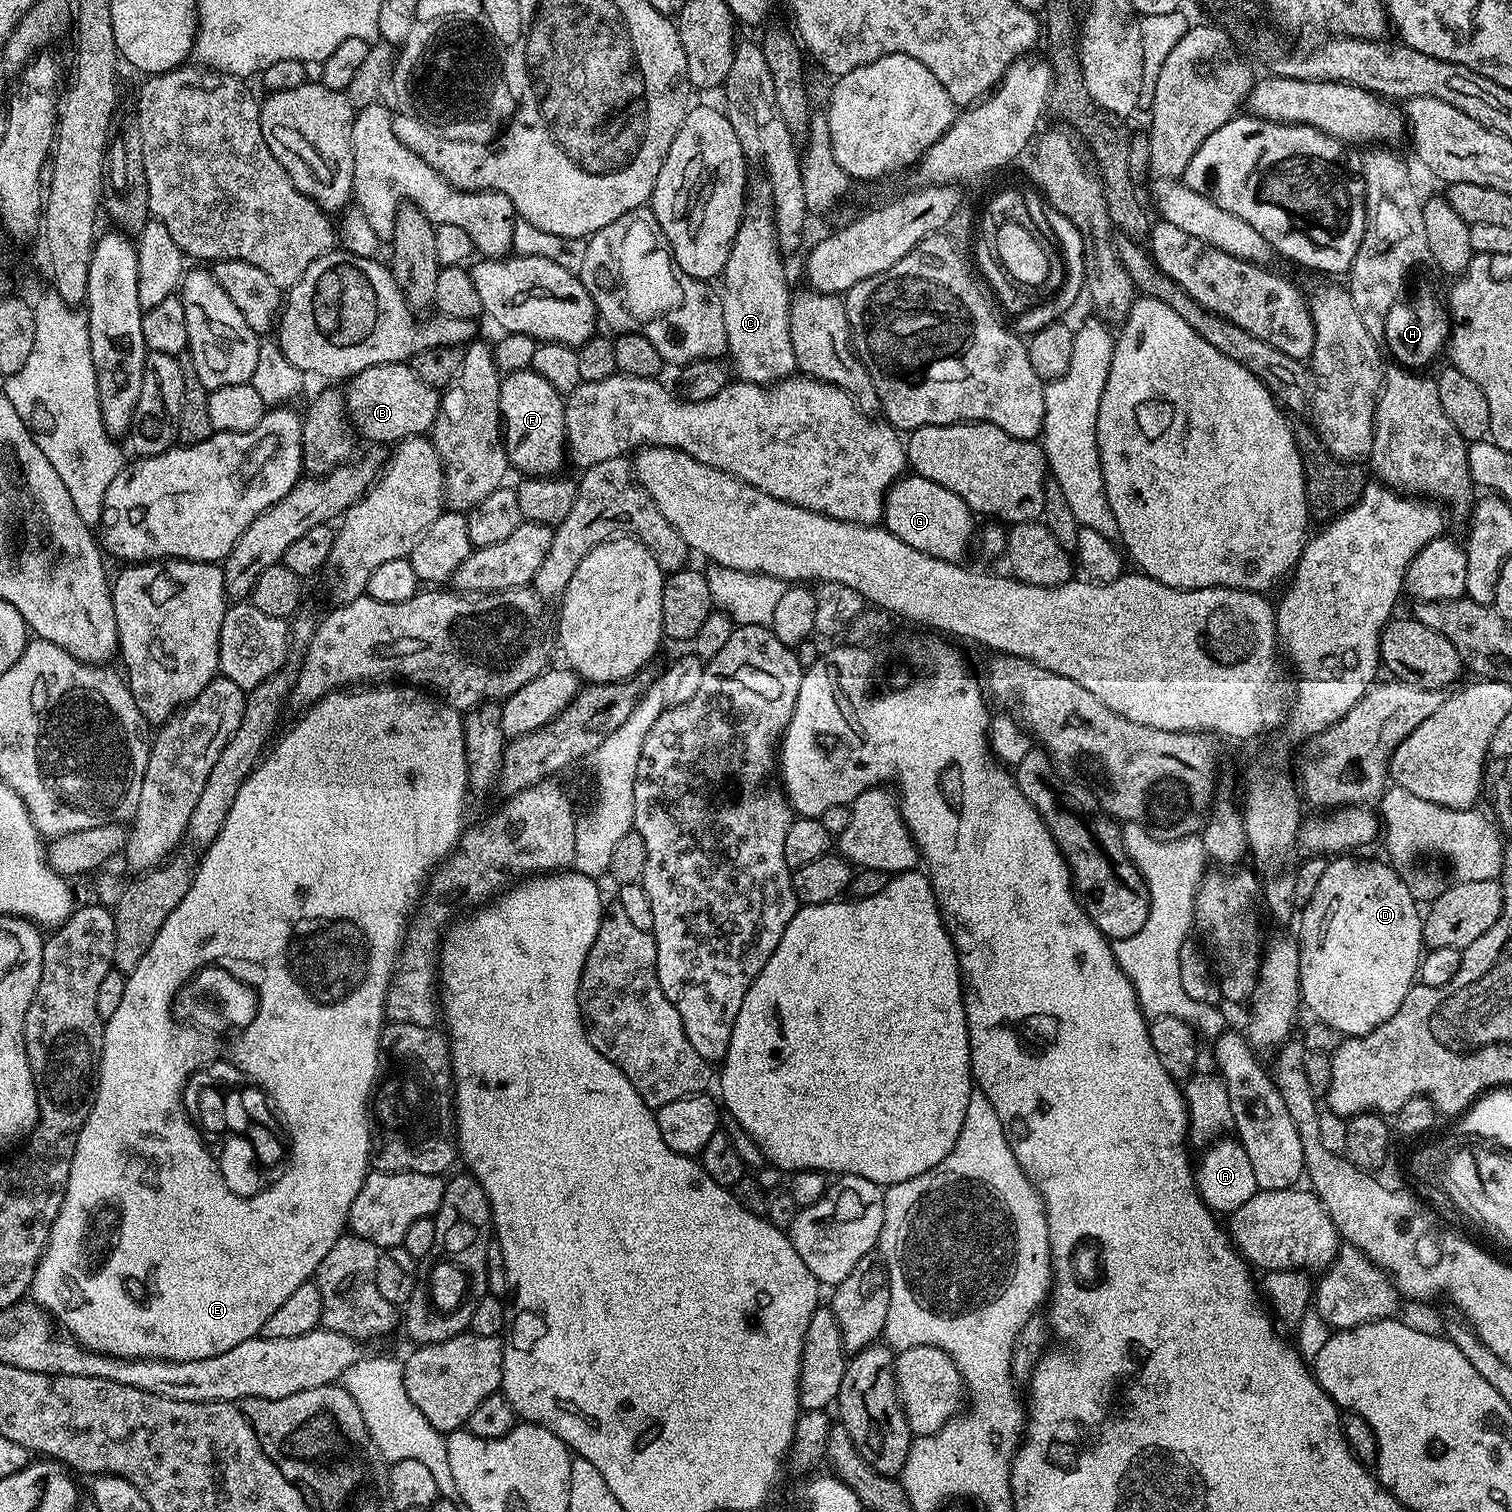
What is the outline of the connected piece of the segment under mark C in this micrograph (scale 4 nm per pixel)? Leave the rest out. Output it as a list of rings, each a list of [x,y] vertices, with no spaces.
[[[767,179],[753,183],[744,217],[722,273],[722,322],[726,322],[727,355],[740,380],[771,386],[793,375],[798,365],[790,346],[790,295],[784,277],[780,244],[776,241],[776,211]]]

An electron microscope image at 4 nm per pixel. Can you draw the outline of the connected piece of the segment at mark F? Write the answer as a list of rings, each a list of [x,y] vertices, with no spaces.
[[[525,370],[510,372],[500,382],[500,418],[508,463],[528,478],[552,478],[566,464],[564,438],[565,397],[542,374]]]

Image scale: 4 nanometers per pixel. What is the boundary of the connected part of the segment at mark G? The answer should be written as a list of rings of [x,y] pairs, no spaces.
[[[915,474],[901,476],[884,499],[883,527],[902,538],[906,546],[914,546],[914,550],[922,550],[922,554],[930,554],[939,560],[960,562],[965,559],[963,556],[968,547],[974,544],[972,519],[972,509],[954,494],[954,490],[946,490],[946,486],[938,486],[938,482]]]

